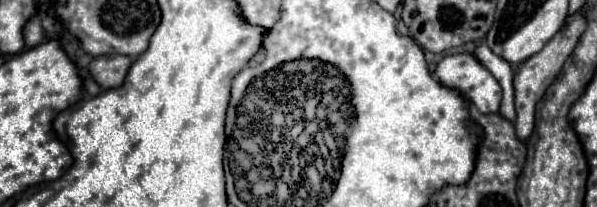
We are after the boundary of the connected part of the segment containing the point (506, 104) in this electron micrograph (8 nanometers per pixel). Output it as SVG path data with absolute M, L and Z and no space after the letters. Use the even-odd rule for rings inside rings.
M486 43L478 45L474 49L474 55L498 79L498 83L502 87L500 115L506 117L506 119L516 119L516 111L514 111L514 69L512 69L512 65L506 59L498 57Z

